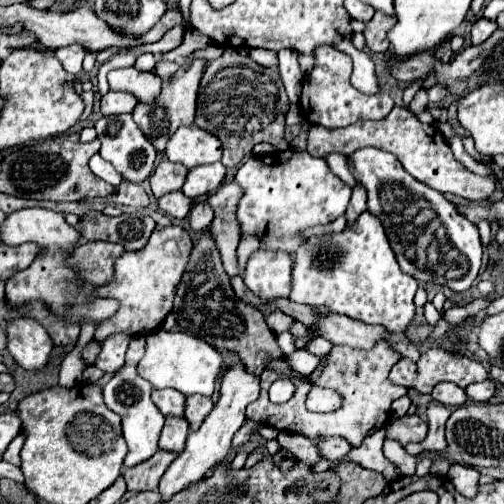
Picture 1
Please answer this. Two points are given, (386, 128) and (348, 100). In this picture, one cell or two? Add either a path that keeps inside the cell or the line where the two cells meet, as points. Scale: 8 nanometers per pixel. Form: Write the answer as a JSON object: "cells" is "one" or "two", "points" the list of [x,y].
{"cells":"two","points":[[311,125],[320,125],[327,129],[335,130],[336,128],[351,126],[353,123],[358,123],[362,120],[381,120],[391,112],[394,105]]}

